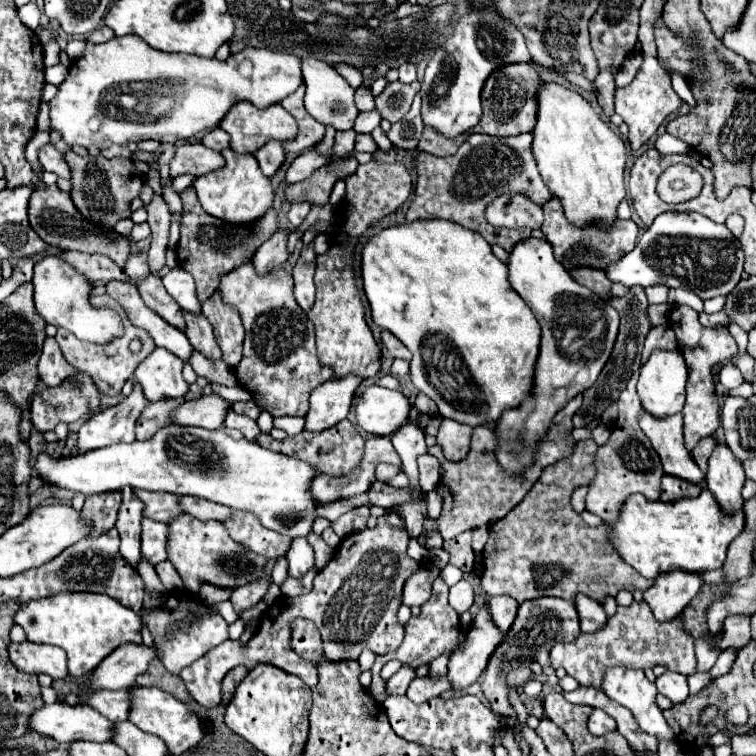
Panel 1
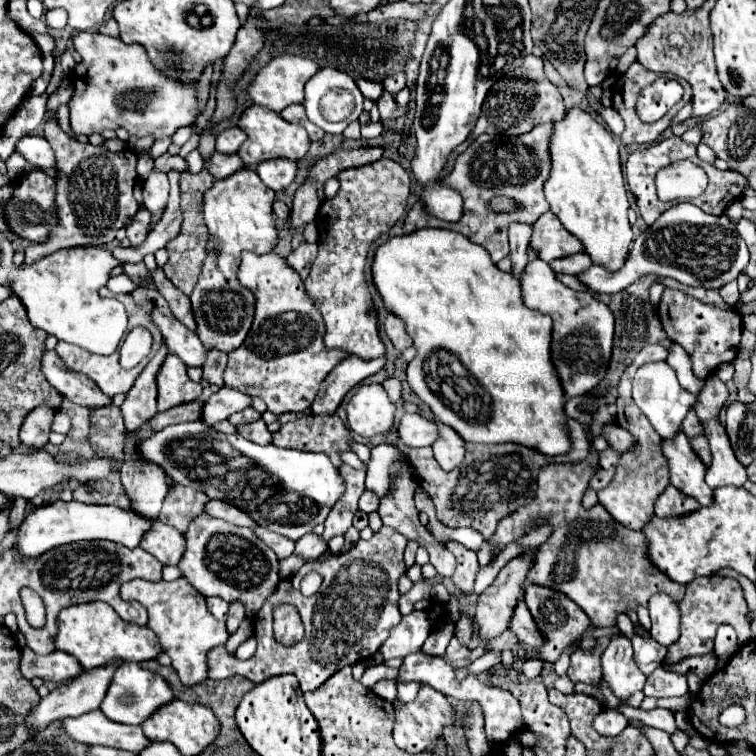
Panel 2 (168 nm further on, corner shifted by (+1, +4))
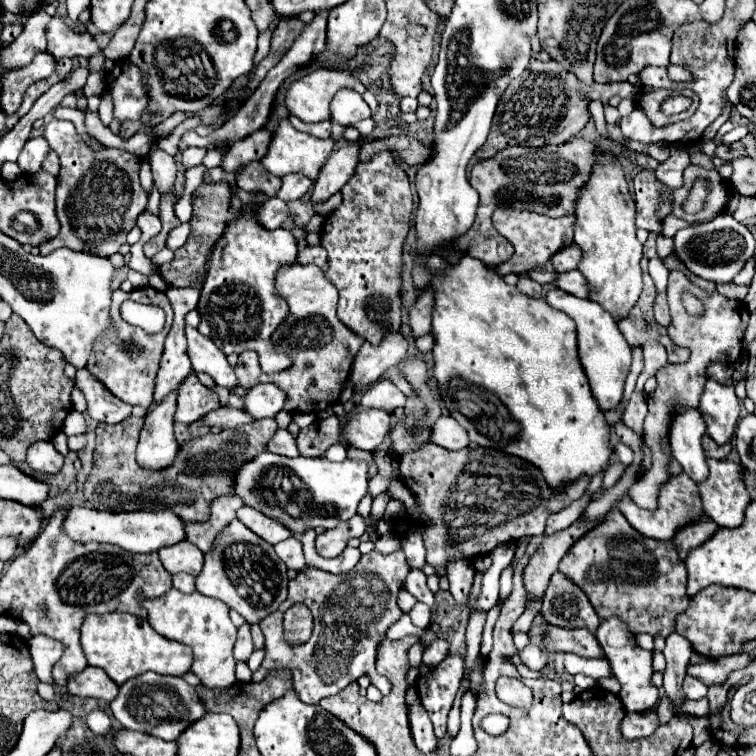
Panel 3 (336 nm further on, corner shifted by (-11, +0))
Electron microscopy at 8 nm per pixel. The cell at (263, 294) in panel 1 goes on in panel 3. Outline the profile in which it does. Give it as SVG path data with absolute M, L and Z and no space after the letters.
M284 264L276 272L276 290L280 296L288 302L290 314L276 328L272 334L272 342L280 352L288 352L292 358L292 366L266 374L260 368L256 352L248 350L238 356L238 364L234 368L238 386L248 390L256 384L272 382L280 386L286 394L284 410L288 412L324 412L332 408L342 388L346 386L346 380L350 376L350 366L354 362L354 356L358 354L364 340L356 334L352 334L336 316L336 304L338 304L338 290L326 280L324 272L318 266L300 266L300 264Z

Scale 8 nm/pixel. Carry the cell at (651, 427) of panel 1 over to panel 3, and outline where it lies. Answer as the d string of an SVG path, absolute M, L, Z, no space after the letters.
M708 458L708 476L698 488L704 512L708 512L718 526L740 526L750 494L740 480L740 466L736 462Z

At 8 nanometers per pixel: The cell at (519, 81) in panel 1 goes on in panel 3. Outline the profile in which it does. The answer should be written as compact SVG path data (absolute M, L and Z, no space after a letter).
M532 60L524 74L506 88L496 108L492 130L488 134L486 144L476 152L478 158L492 158L498 150L514 144L526 146L546 146L546 144L562 144L576 136L588 122L588 100L608 102L612 96L626 94L632 96L634 86L628 82L616 84L594 84L582 86L572 72L560 72L558 62L544 64L540 60Z

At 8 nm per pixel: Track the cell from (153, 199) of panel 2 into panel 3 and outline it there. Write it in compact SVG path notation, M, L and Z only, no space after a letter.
M158 150L150 158L150 166L152 166L152 176L154 176L154 186L160 190L160 194L168 194L176 182L174 158L168 156L166 152Z

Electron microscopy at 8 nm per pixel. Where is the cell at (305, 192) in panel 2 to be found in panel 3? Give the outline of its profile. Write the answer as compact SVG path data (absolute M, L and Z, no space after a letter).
M350 144L332 152L328 162L320 170L318 180L312 186L312 196L310 196L312 204L326 202L348 182L358 164L358 150L360 150L358 144Z

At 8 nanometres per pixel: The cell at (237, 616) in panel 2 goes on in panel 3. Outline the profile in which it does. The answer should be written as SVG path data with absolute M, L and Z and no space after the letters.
M244 622L238 628L238 640L236 640L236 646L234 646L234 658L236 660L248 660L252 652L254 652L254 646L252 646L252 638L250 638L250 624Z

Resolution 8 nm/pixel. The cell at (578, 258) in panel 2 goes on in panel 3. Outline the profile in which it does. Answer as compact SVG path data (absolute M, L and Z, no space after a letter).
M570 244L568 248L564 248L552 256L552 264L554 264L556 272L576 270L576 264L580 264L580 248L576 244Z

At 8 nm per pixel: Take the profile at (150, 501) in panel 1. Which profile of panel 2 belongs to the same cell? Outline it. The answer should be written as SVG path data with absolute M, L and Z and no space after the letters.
M176 484L166 496L166 500L162 504L162 510L158 514L158 520L162 520L164 524L170 524L178 532L186 534L188 524L196 516L204 514L204 506L206 506L208 500L210 498L204 492Z

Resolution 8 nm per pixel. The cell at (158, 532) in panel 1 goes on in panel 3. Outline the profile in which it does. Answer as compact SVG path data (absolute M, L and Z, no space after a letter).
M182 540L180 544L174 544L168 548L160 548L158 556L170 574L188 572L192 576L198 576L204 564L204 554L200 552L200 548L192 546L188 540Z

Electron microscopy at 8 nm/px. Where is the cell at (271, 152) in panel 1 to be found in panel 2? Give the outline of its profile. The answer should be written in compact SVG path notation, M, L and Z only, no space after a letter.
M270 160L270 162L258 164L256 172L270 190L278 192L292 184L296 176L296 164L292 164L290 160Z

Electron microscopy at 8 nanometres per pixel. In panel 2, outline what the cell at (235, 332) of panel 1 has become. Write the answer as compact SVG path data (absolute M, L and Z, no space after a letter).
M244 168L230 178L216 180L214 186L204 194L204 222L208 229L208 255L204 260L198 284L190 296L192 312L196 320L196 334L202 344L212 350L232 352L238 348L254 320L256 298L238 282L240 254L252 250L258 254L270 252L278 244L278 230L272 218L274 192L264 186L260 176Z

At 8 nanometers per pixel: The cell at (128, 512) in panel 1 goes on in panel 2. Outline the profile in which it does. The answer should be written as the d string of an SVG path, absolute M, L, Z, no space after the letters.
M130 434L124 446L124 464L120 468L120 476L130 496L132 510L144 516L152 516L154 520L168 494L166 472L158 464L140 456L136 434Z

